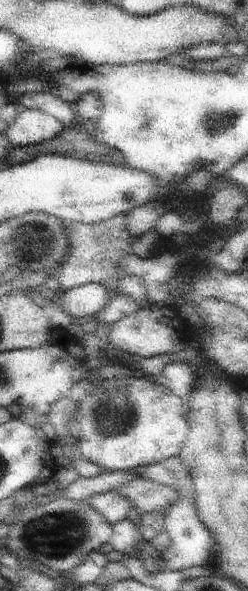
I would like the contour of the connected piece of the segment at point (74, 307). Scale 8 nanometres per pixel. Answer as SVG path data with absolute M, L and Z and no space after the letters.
M85 283L65 292L56 305L72 318L96 316L106 309L110 300L108 290L102 284Z

